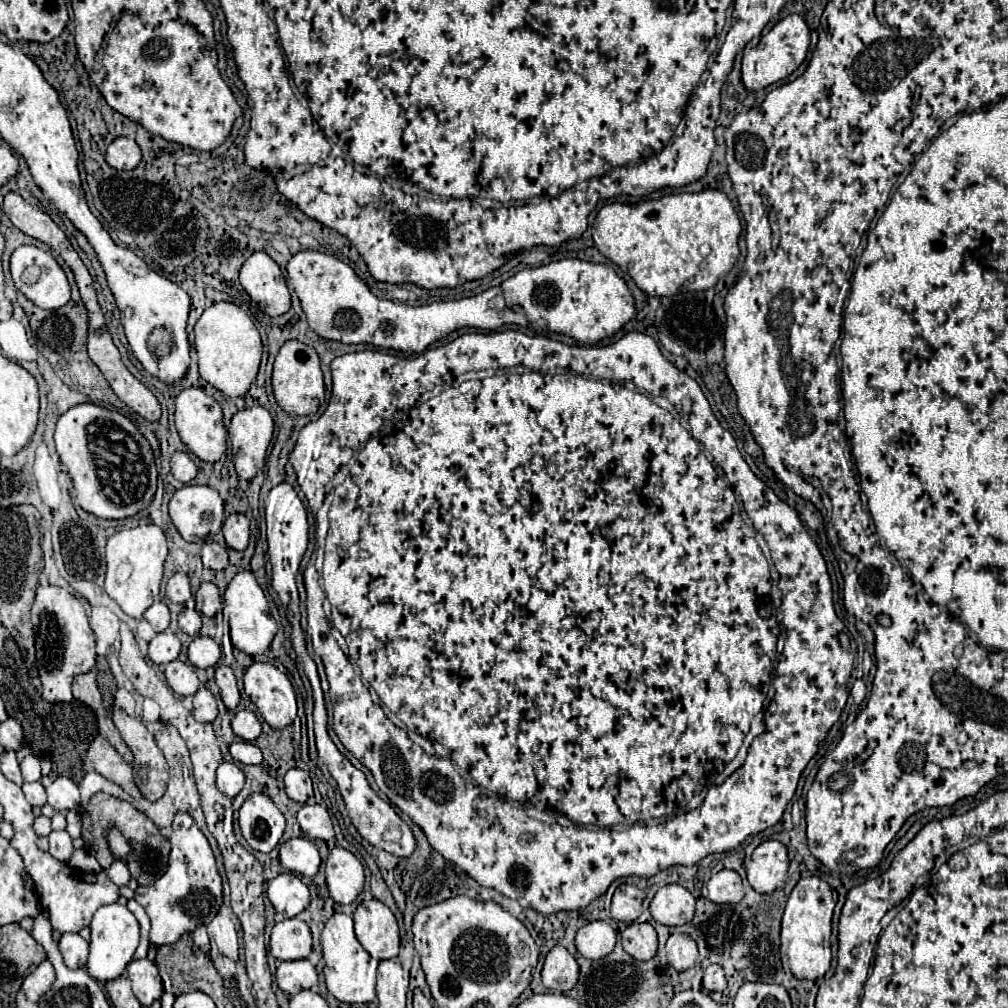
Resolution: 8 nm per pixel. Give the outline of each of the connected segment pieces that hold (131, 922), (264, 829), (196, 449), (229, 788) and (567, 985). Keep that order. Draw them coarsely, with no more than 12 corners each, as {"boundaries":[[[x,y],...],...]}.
{"boundaries":[[[101,906],[89,924],[87,972],[123,974],[139,946],[127,906]],[[251,794],[239,828],[257,852],[271,852],[285,818],[265,794]],[[201,388],[175,398],[175,426],[203,462],[227,450],[221,406]],[[233,762],[217,768],[217,788],[235,798],[245,776]],[[555,946],[541,970],[547,990],[567,992],[579,980],[579,964]]]}

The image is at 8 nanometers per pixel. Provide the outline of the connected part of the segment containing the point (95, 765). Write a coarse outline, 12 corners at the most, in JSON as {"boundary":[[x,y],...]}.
{"boundary":[[103,736],[89,744],[85,774],[99,772],[133,798],[131,766]]}

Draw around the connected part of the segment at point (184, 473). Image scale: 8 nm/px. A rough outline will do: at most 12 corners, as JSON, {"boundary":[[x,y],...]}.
{"boundary":[[185,452],[171,458],[171,474],[183,484],[191,482],[197,466]]}

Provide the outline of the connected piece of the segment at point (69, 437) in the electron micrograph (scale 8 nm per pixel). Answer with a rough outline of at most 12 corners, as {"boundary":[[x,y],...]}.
{"boundary":[[77,404],[55,444],[85,512],[151,504],[153,450],[123,414]]}

